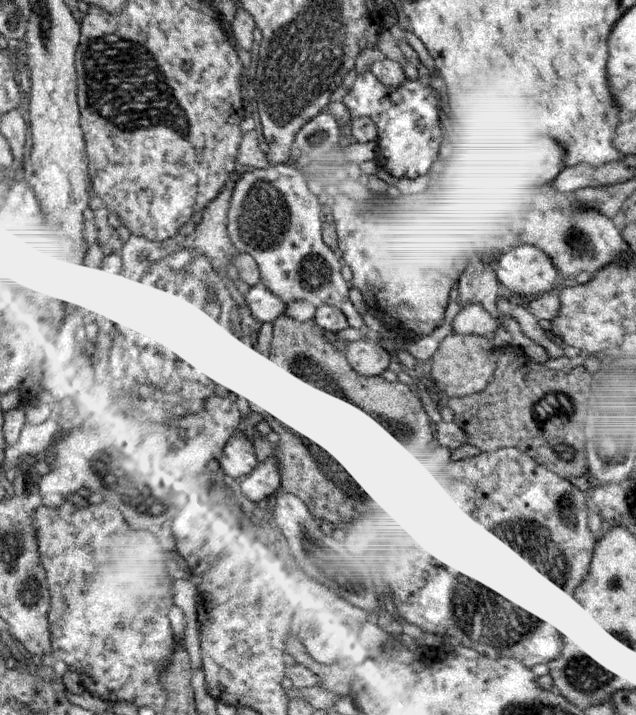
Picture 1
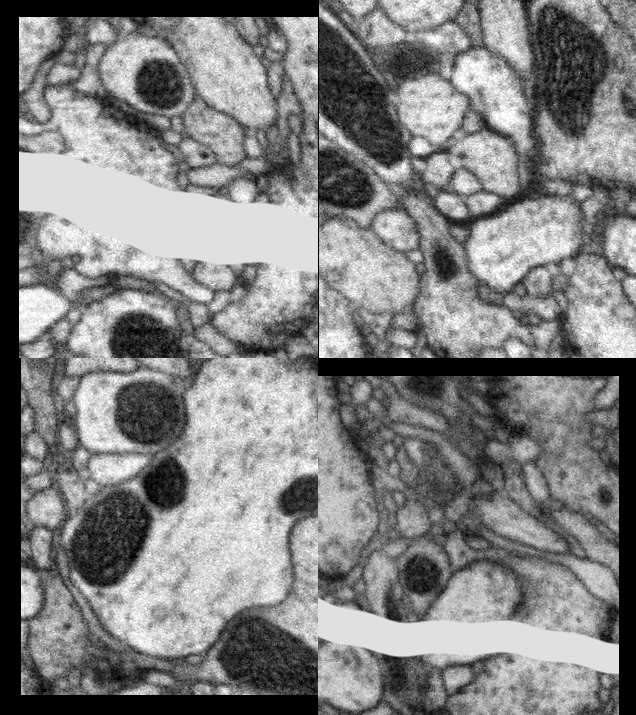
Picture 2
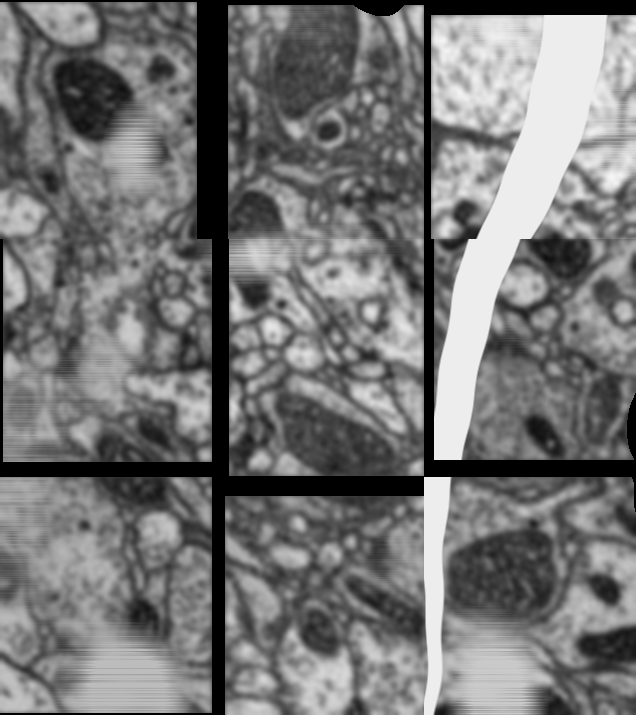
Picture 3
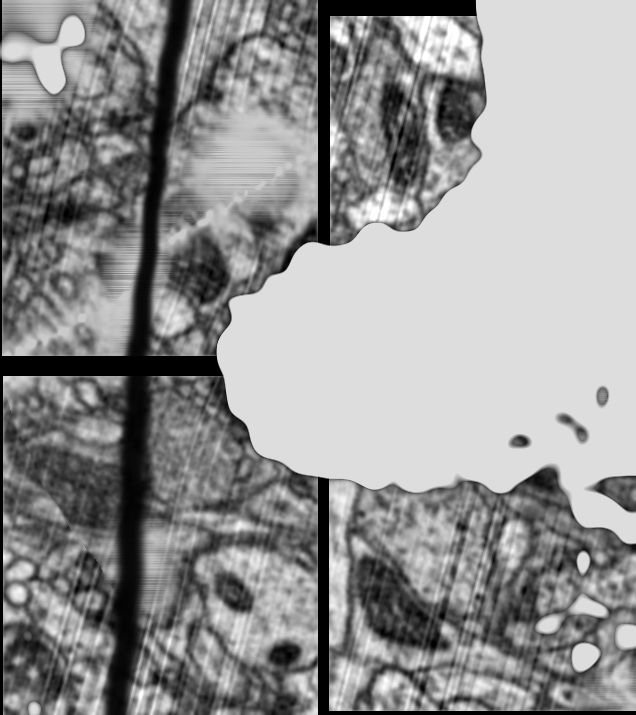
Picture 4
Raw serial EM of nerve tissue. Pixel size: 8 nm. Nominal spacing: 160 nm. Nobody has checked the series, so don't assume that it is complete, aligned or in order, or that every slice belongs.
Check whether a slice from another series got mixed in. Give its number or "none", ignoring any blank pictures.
2

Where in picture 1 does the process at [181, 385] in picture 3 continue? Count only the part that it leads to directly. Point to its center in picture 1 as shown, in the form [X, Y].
[239, 458]

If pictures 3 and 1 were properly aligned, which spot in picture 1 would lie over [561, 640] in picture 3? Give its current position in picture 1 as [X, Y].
[549, 651]

